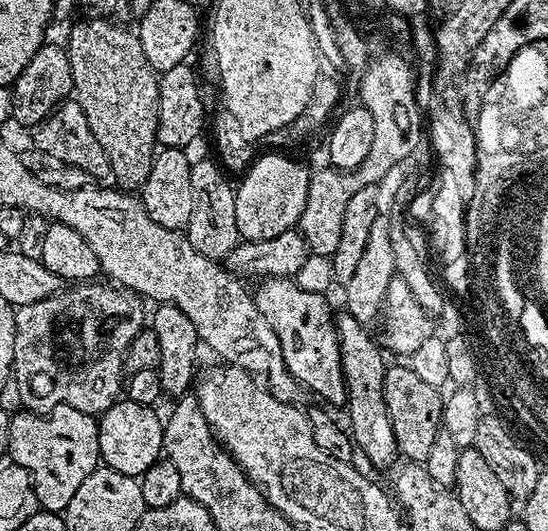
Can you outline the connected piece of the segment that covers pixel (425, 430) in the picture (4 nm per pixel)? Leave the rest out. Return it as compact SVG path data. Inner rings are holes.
M391 365L387 368L385 399L389 409L389 421L393 421L393 437L402 458L420 465L426 464L443 425L445 399L440 388L425 385L425 381L421 381L421 377L413 373L410 365Z

